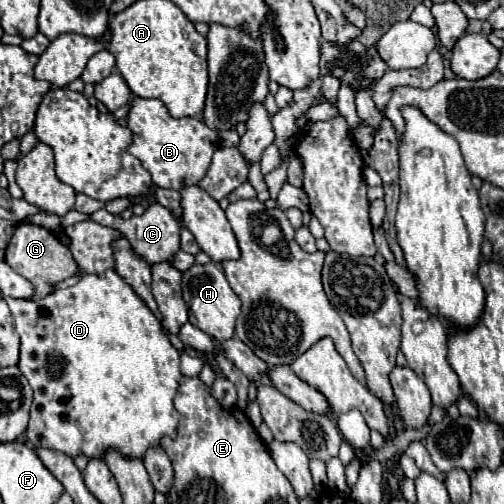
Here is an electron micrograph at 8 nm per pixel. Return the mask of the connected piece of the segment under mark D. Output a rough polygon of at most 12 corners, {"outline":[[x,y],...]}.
{"outline":[[115,270],[3,296],[35,448],[141,460],[179,352]]}

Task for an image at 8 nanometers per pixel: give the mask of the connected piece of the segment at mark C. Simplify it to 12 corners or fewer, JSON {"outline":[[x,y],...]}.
{"outline":[[153,202],[129,220],[105,208],[91,214],[115,226],[149,262],[171,262],[179,250],[179,222]]}

